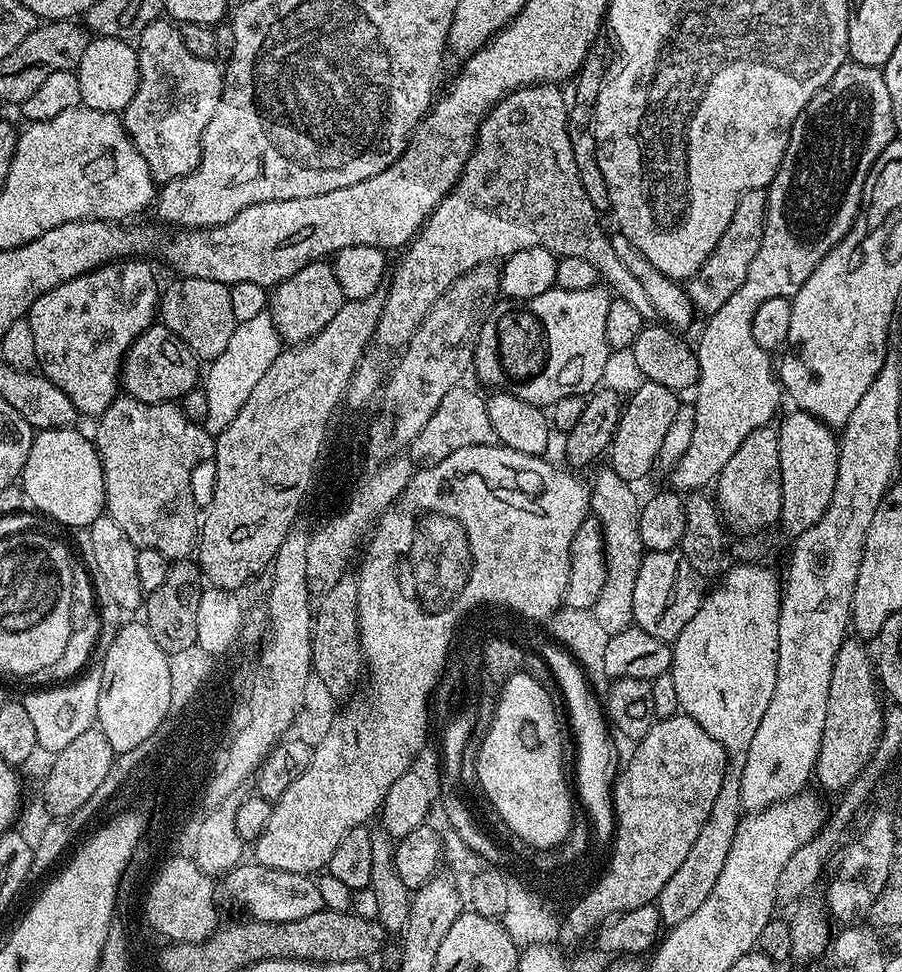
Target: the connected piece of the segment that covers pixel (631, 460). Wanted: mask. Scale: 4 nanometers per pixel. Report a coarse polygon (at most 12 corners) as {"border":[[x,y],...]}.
{"border":[[644,382],[623,405],[611,468],[629,482],[657,467],[677,393]]}

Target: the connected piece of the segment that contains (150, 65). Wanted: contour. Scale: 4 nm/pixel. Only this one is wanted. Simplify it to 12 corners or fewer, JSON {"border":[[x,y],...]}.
{"border":[[164,18],[142,30],[123,110],[163,186],[200,164],[224,73]]}

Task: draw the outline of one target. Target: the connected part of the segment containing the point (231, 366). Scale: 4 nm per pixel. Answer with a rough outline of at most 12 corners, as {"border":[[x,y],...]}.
{"border":[[267,311],[236,325],[202,380],[203,427],[238,418],[281,351]]}

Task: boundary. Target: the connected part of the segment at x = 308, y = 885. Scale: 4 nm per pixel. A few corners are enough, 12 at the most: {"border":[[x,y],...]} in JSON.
{"border":[[241,862],[223,880],[253,920],[294,922],[324,908],[302,872]]}

